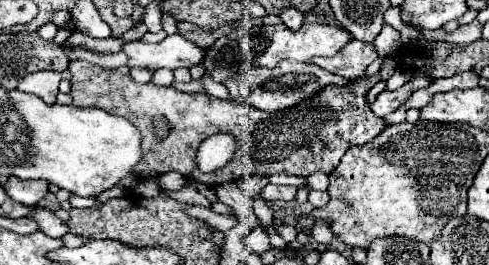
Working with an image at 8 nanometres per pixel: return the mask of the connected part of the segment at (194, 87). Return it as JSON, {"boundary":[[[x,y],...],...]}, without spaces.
{"boundary":[[[191,80],[188,83],[174,81],[172,84],[177,90],[186,93],[204,93],[204,86],[201,80]]]}

